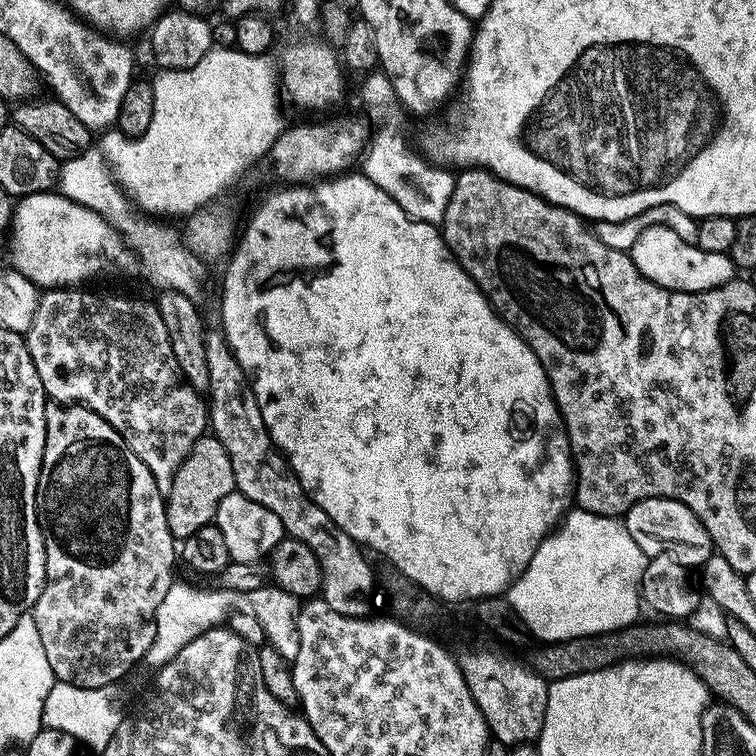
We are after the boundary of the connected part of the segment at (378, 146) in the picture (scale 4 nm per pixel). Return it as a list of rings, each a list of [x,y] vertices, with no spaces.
[[[384,128],[377,137],[375,135],[371,139],[370,145],[363,153],[362,175],[370,178],[370,182],[374,182],[378,190],[386,190],[386,194],[390,194],[390,198],[394,198],[394,202],[398,202],[398,206],[402,206],[402,210],[406,210],[406,214],[412,219],[437,226],[443,225],[446,205],[450,203],[450,194],[454,194],[456,176],[449,169],[429,162],[419,151],[416,152],[412,152],[398,129]]]

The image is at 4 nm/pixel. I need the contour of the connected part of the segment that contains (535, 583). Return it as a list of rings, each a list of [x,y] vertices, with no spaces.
[[[572,510],[560,521],[554,534],[547,536],[538,550],[534,550],[534,558],[530,558],[524,573],[509,586],[506,599],[514,606],[529,633],[540,642],[617,632],[641,619],[640,583],[648,562],[649,557],[642,546],[630,538],[630,530],[626,530],[623,519]]]

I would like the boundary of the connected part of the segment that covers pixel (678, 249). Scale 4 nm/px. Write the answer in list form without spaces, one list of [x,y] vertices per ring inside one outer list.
[[[655,224],[642,230],[630,255],[634,266],[638,266],[638,270],[650,282],[675,292],[701,292],[717,288],[734,279],[738,272],[729,253],[702,250],[697,244],[678,238],[678,234],[674,234],[674,230],[665,224]]]

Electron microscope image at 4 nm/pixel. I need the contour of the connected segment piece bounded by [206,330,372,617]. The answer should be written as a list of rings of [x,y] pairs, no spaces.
[[[209,331],[206,335],[206,364],[210,370],[207,390],[210,399],[208,418],[211,435],[215,436],[218,442],[222,442],[230,458],[230,470],[234,470],[234,482],[236,483],[235,491],[246,494],[246,498],[258,502],[260,506],[266,506],[266,510],[270,510],[270,514],[275,514],[278,522],[282,522],[285,533],[291,539],[306,542],[306,546],[314,550],[314,558],[318,558],[320,567],[319,595],[326,602],[326,606],[330,606],[330,610],[338,610],[338,614],[347,616],[367,617],[369,615],[368,599],[372,596],[372,568],[368,565],[367,558],[364,557],[365,549],[357,544],[354,538],[350,538],[346,530],[338,527],[330,518],[330,514],[322,510],[322,506],[318,506],[308,497],[306,490],[293,474],[292,467],[285,460],[283,452],[270,438],[266,430],[266,422],[262,422],[262,410],[258,410],[258,398],[254,394],[248,373],[236,360],[236,355],[232,352],[228,341],[225,340],[223,331],[215,331]]]

